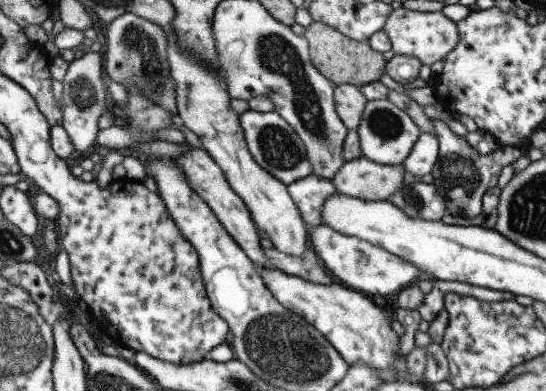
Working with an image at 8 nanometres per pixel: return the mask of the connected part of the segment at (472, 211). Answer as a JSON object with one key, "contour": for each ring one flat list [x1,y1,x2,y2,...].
{"contour":[[431,119,434,134,438,139,439,153,431,169,432,184,445,198,447,213,466,218,477,217,482,212,482,197,489,188,497,186,497,179,505,165,513,164,516,159,525,155,525,148,504,147,489,155,482,155,475,150,465,137,455,134,441,119]]}

